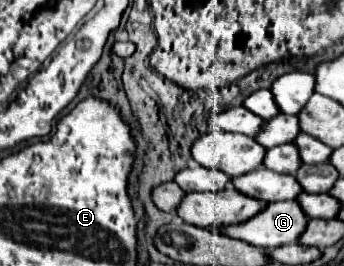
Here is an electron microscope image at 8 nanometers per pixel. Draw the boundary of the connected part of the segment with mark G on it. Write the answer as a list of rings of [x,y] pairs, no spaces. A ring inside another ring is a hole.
[[[290,200],[270,202],[266,210],[258,214],[258,218],[250,218],[238,226],[224,226],[220,230],[232,238],[274,250],[278,246],[298,242],[306,230],[306,224],[308,218],[298,200]]]

